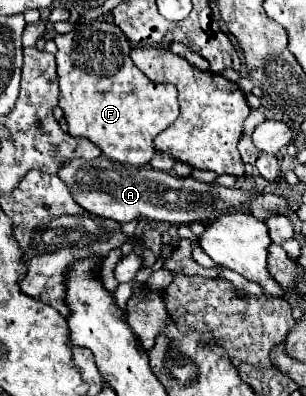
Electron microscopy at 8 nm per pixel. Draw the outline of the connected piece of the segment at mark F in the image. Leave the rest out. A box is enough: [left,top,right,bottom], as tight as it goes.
[56,22,178,166]

